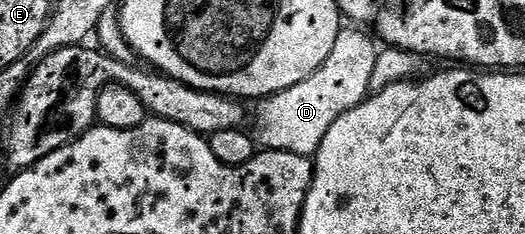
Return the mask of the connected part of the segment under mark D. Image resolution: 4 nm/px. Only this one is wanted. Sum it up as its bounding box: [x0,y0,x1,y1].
[256,26,423,157]

